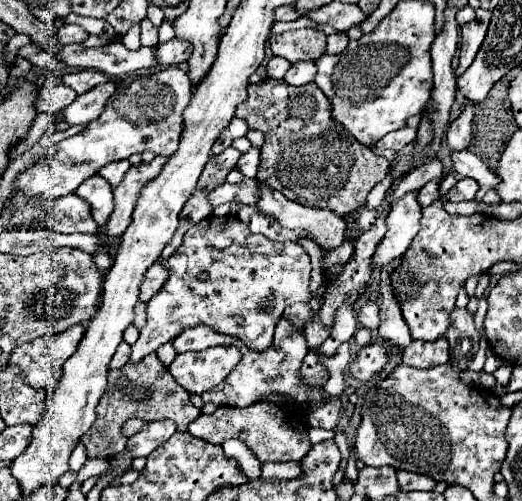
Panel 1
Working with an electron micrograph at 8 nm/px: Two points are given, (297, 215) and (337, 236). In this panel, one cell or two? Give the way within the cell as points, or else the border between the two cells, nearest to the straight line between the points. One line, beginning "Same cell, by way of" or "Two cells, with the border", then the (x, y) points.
Same cell, by way of (317, 227)

